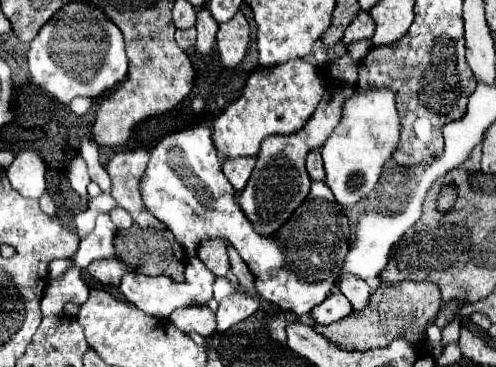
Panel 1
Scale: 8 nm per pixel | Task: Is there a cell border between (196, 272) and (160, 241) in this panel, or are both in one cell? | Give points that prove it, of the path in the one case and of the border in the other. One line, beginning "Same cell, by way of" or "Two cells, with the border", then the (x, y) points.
Two cells, with the border (127, 267), (132, 267), (137, 273), (145, 274), (146, 276), (162, 275), (171, 278), (174, 282), (182, 283), (185, 280), (188, 256)

